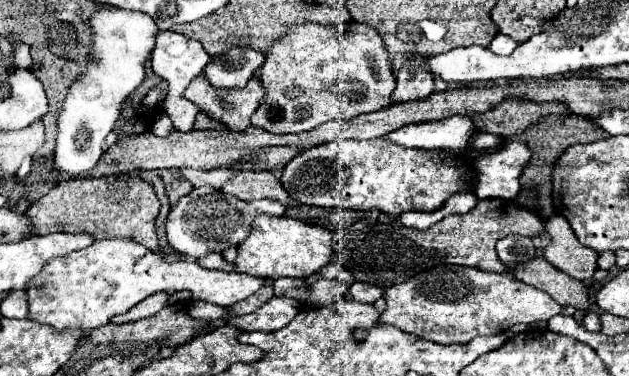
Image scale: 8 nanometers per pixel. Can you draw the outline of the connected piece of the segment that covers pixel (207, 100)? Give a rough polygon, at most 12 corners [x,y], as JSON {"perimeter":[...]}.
{"perimeter":[[206,75],[186,87],[208,117],[242,133],[264,101],[256,75],[244,89],[218,89]]}

